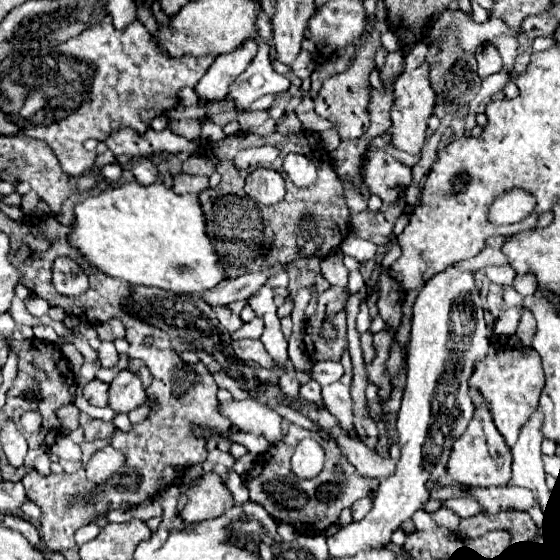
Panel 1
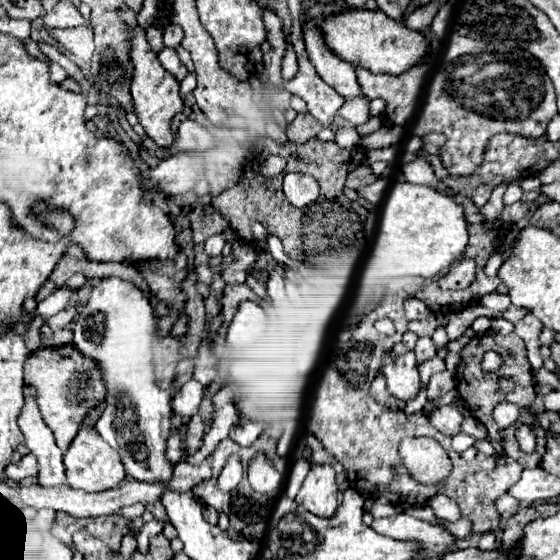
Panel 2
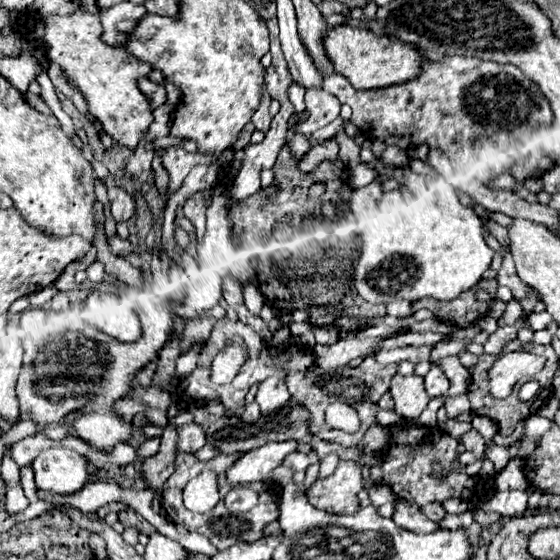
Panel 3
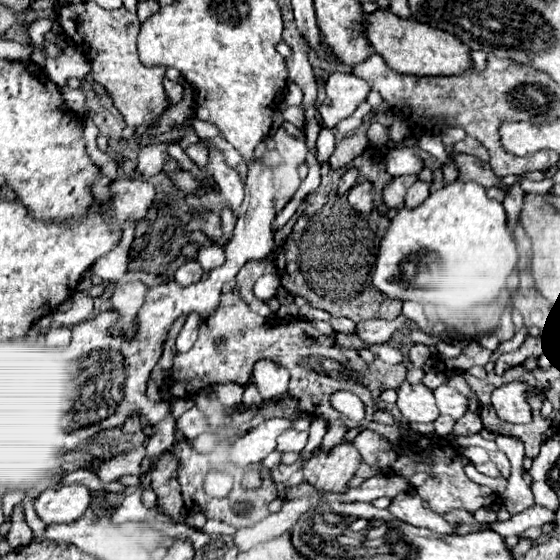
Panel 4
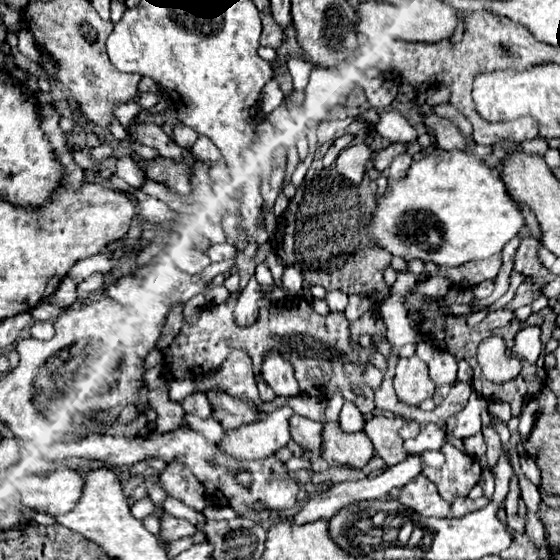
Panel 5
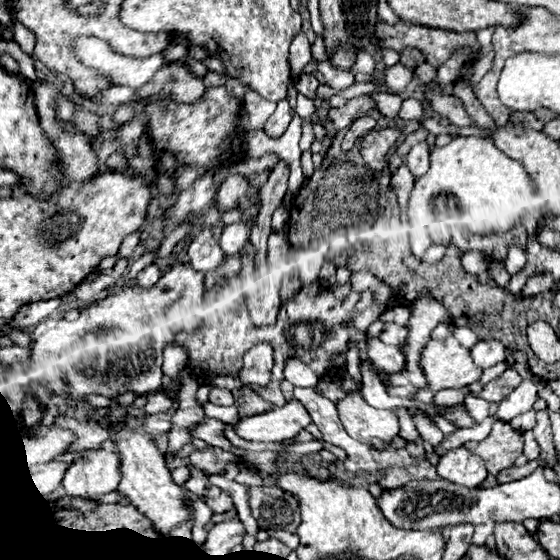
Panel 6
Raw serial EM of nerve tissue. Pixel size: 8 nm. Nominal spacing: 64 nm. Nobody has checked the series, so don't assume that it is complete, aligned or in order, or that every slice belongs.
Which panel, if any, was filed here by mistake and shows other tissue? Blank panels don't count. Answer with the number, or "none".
none

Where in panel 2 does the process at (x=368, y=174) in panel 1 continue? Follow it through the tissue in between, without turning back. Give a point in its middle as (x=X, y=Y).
(x=177, y=176)

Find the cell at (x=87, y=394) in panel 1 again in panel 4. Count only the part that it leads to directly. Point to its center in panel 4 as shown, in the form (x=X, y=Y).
(x=471, y=424)

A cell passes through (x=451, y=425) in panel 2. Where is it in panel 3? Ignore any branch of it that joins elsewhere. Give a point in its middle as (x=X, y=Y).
(x=474, y=441)

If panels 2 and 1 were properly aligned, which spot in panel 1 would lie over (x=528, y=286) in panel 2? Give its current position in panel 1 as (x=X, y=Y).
(x=4, y=290)

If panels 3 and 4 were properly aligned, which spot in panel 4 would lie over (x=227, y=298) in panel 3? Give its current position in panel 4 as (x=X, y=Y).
(x=240, y=277)

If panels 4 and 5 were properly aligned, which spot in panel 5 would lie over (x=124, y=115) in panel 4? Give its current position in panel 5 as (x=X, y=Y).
(x=102, y=119)

